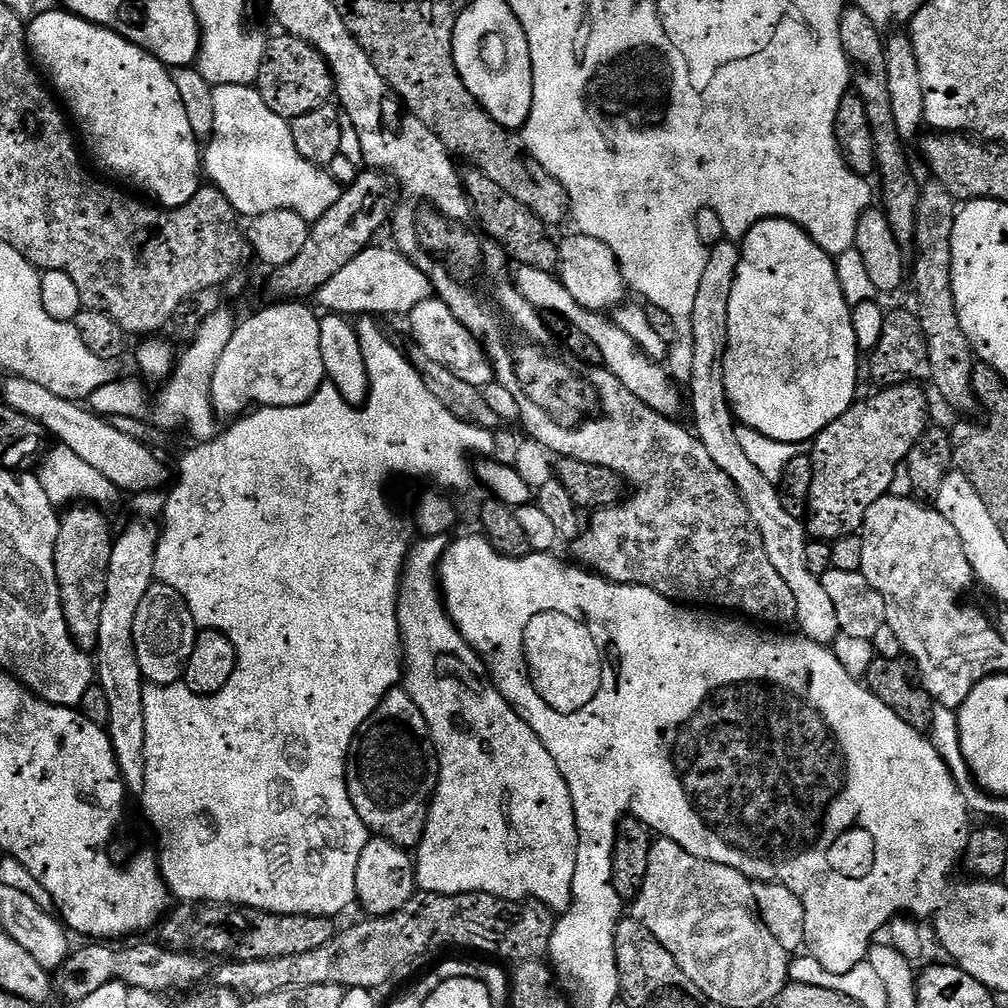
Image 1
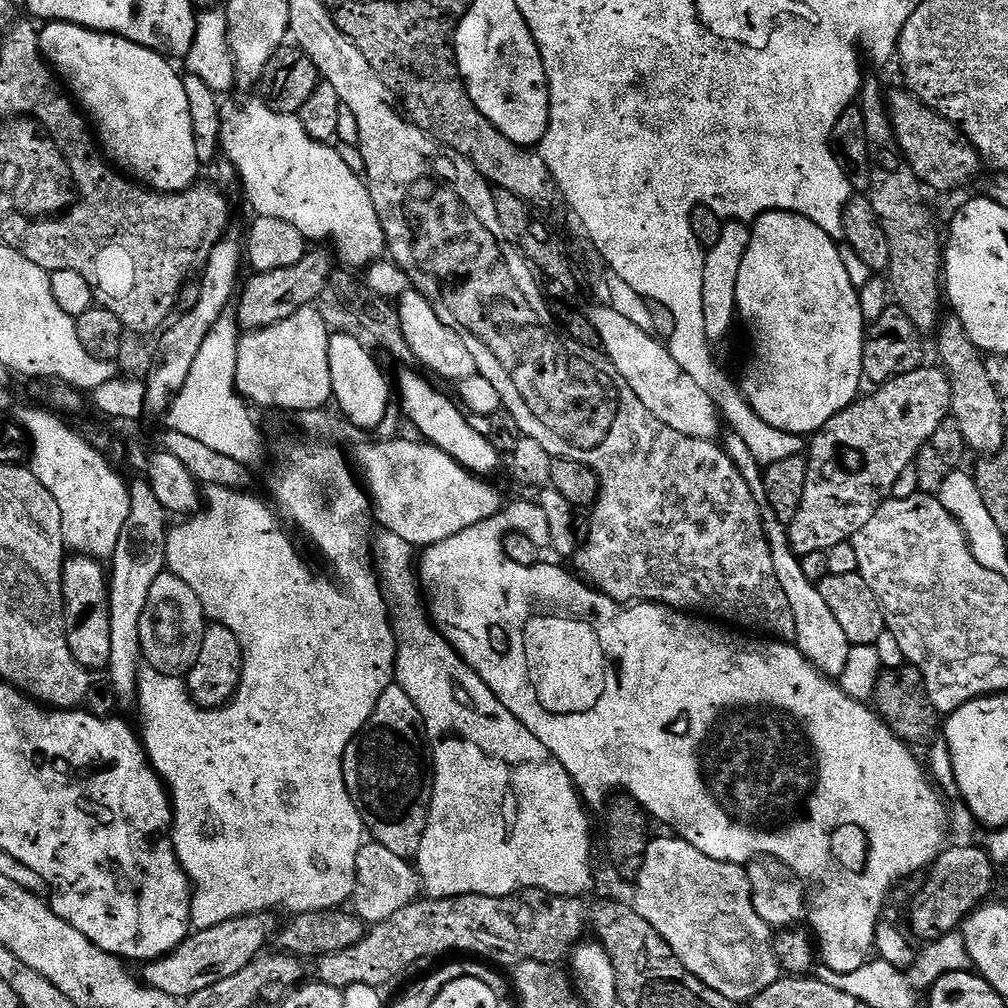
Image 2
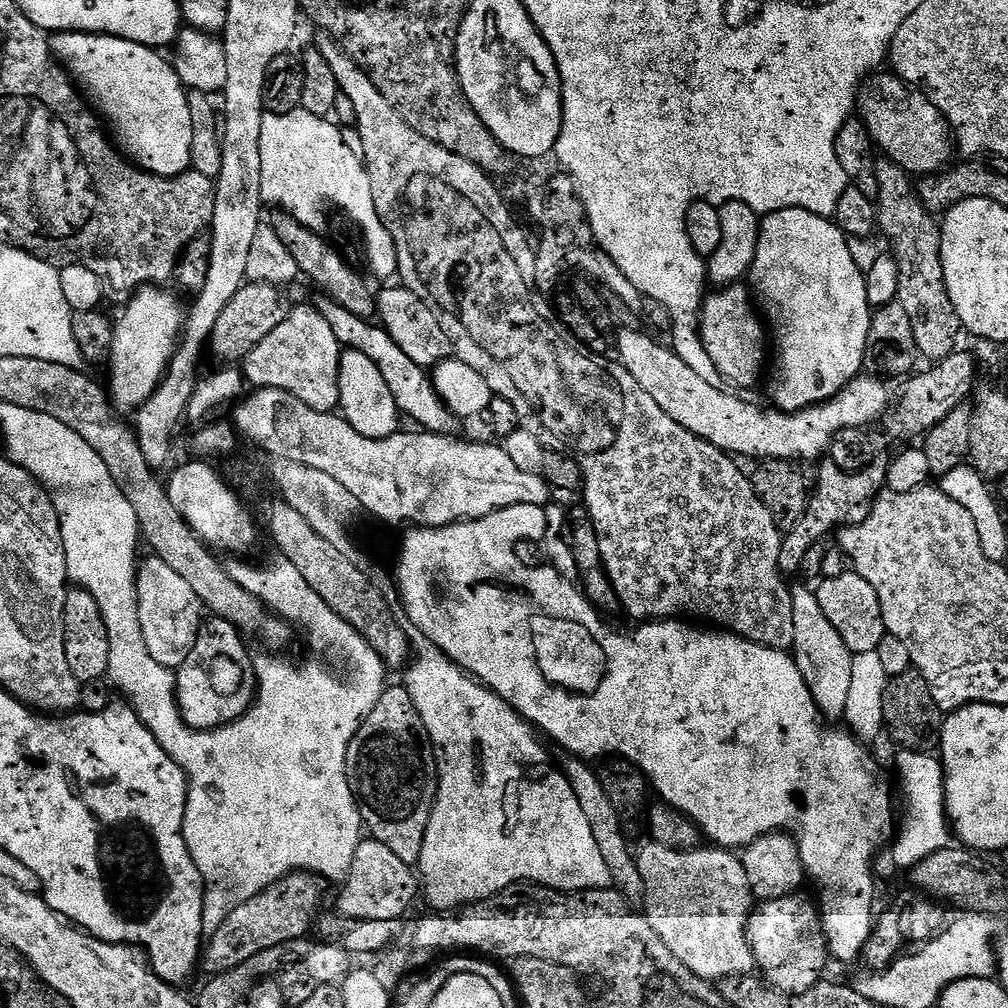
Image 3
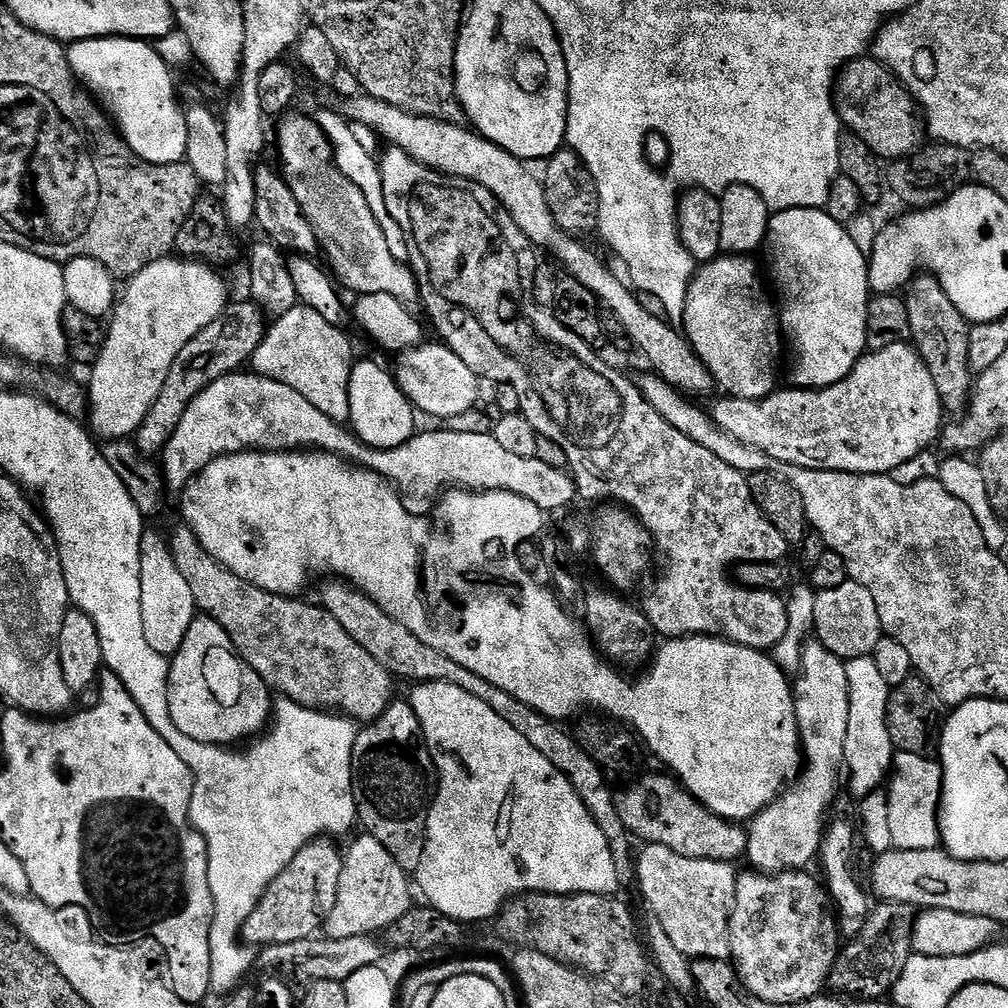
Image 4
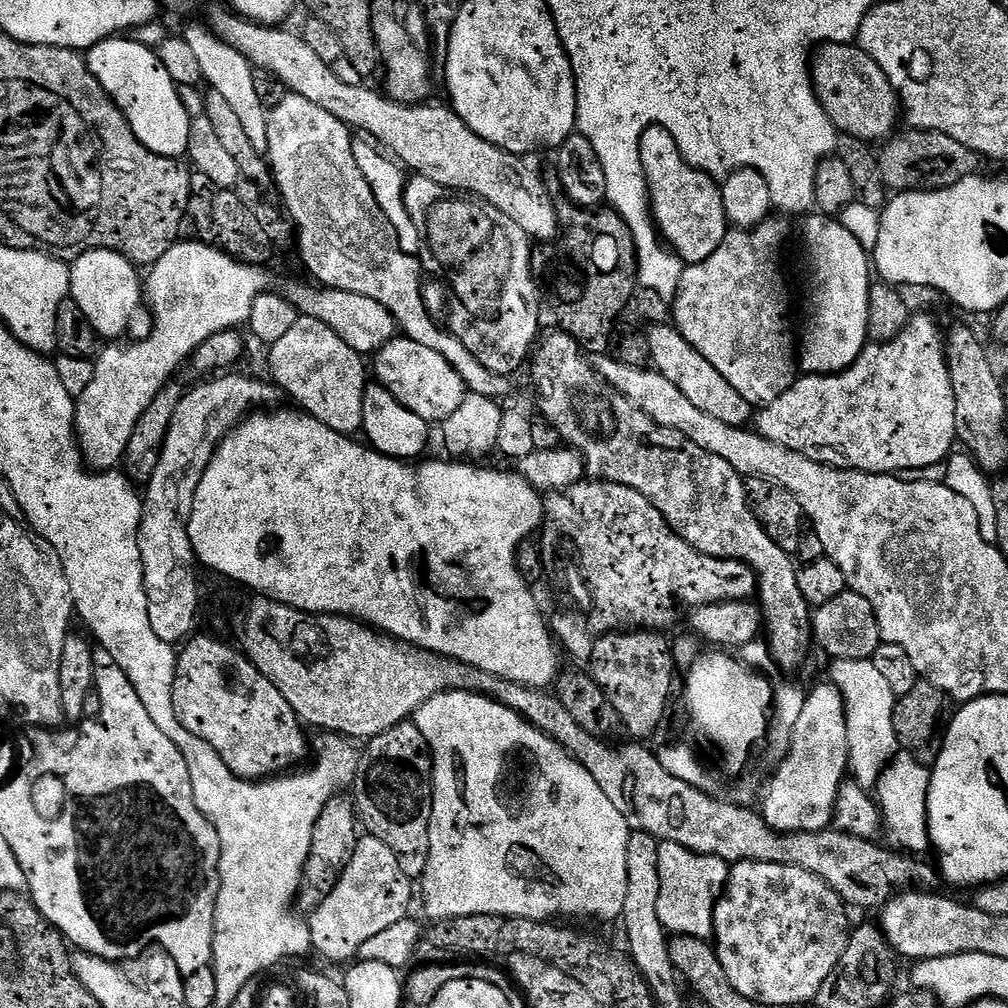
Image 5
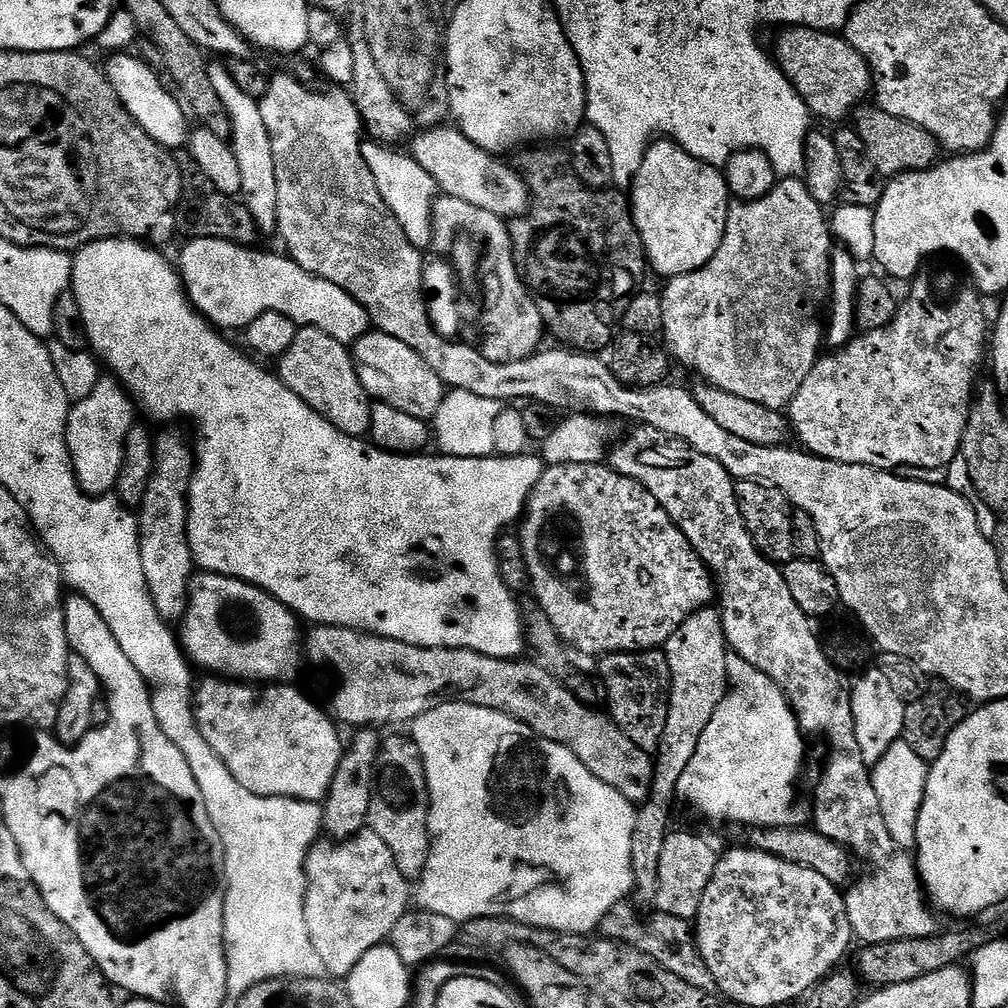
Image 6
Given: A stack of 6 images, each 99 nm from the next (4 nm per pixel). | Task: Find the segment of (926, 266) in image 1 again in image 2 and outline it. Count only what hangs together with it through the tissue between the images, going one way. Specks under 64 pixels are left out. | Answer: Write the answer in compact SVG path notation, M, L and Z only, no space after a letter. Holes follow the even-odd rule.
M954 314L945 315L941 319L934 339L936 339L936 352L940 355L939 363L948 373L948 381L952 383L951 415L954 420L956 416L956 421L954 421L956 431L962 434L965 445L971 451L973 448L974 451L981 452L979 455L984 458L995 455L996 452L1002 450L1002 446L1006 443L1006 436L1004 436L1006 418L1002 414L1002 402L998 398L998 390L994 390L994 382L990 382L990 374L986 374L985 357L980 349L974 346L974 342L970 342L970 338L966 334L966 326L962 326L962 322Z

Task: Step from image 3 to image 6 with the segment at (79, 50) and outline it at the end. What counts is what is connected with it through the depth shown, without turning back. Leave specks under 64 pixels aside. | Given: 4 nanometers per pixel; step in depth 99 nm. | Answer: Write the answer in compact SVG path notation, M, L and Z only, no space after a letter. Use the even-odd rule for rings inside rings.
M116 54L109 60L112 61L106 64L108 80L128 113L138 122L138 126L142 126L142 130L146 130L146 134L150 134L150 138L154 138L154 142L162 147L169 150L179 149L190 135L190 124L183 117L182 109L169 85L162 79L161 73L138 55Z

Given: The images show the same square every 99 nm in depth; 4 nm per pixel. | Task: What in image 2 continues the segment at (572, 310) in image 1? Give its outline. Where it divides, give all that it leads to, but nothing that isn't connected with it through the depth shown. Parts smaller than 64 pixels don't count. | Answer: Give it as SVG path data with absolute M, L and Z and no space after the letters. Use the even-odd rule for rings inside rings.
M611 306L603 307L587 309L588 321L594 330L598 330L604 355L616 367L618 374L626 378L626 386L638 394L638 402L642 402L658 422L666 422L670 430L678 430L678 434L686 434L695 440L715 441L722 429L722 417L710 394L706 394L706 390L695 384L694 378L674 362L667 343L661 342L652 332L634 326L634 322L622 318L622 314Z

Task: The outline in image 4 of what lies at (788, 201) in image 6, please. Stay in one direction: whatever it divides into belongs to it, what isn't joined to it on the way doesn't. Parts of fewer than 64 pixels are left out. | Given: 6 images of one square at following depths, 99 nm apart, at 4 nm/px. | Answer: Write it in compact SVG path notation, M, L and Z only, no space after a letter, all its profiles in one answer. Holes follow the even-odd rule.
M721 254L714 260L701 263L688 287L682 325L682 331L692 345L692 351L708 367L713 381L719 387L721 384L728 391L725 393L729 397L738 400L764 400L777 391L776 375L780 372L780 355L783 352L785 355L786 352L777 305L766 287L761 265L759 268L752 260L755 259L751 255Z

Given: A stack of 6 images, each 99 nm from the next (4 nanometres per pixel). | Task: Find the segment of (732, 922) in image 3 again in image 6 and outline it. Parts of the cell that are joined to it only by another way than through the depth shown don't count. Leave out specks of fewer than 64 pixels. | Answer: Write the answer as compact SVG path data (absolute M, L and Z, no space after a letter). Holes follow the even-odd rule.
M669 831L666 846L662 846L662 858L658 861L658 890L654 901L655 911L674 914L674 918L695 921L698 906L702 906L702 894L706 894L706 886L710 886L710 878L714 874L714 866L718 859L706 841L692 832Z

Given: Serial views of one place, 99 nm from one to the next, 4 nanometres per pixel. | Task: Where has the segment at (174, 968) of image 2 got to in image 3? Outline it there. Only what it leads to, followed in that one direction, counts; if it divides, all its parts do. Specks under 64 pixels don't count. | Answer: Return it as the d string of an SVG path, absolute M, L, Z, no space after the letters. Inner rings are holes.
M294 872L291 876L284 876L262 890L254 898L250 898L242 906L238 906L207 937L202 948L202 968L208 971L209 977L220 976L224 972L233 972L242 962L254 958L254 954L268 952L274 946L282 946L286 942L305 939L313 931L314 925L321 915L320 908L321 881L315 875L307 872Z

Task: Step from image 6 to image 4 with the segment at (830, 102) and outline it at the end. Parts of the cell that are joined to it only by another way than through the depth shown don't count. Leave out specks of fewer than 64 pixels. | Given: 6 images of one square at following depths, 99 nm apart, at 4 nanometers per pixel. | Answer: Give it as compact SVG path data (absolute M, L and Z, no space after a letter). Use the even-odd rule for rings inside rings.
M871 55L851 60L840 69L834 85L840 123L853 132L881 161L904 160L921 147L922 116L907 88Z

